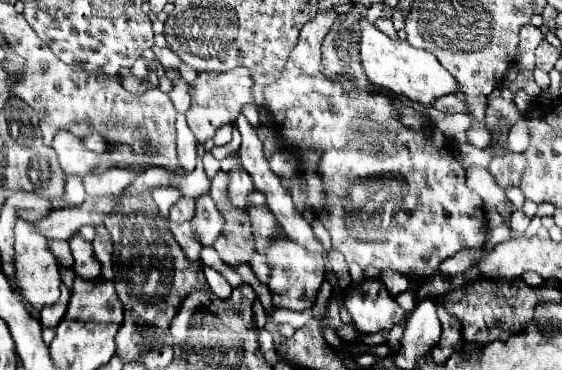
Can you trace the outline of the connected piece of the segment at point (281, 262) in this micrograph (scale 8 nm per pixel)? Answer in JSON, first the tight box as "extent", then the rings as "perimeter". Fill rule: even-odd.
{"extent":[266,242,326,310],"perimeter":[[[280,242],[278,246],[270,246],[266,250],[266,262],[270,266],[270,282],[268,288],[272,292],[274,304],[278,308],[288,308],[288,310],[304,310],[314,306],[316,294],[320,284],[324,282],[324,272],[326,272],[326,262],[320,262],[320,256],[314,256],[306,252],[302,246],[294,246],[290,242]]]}

